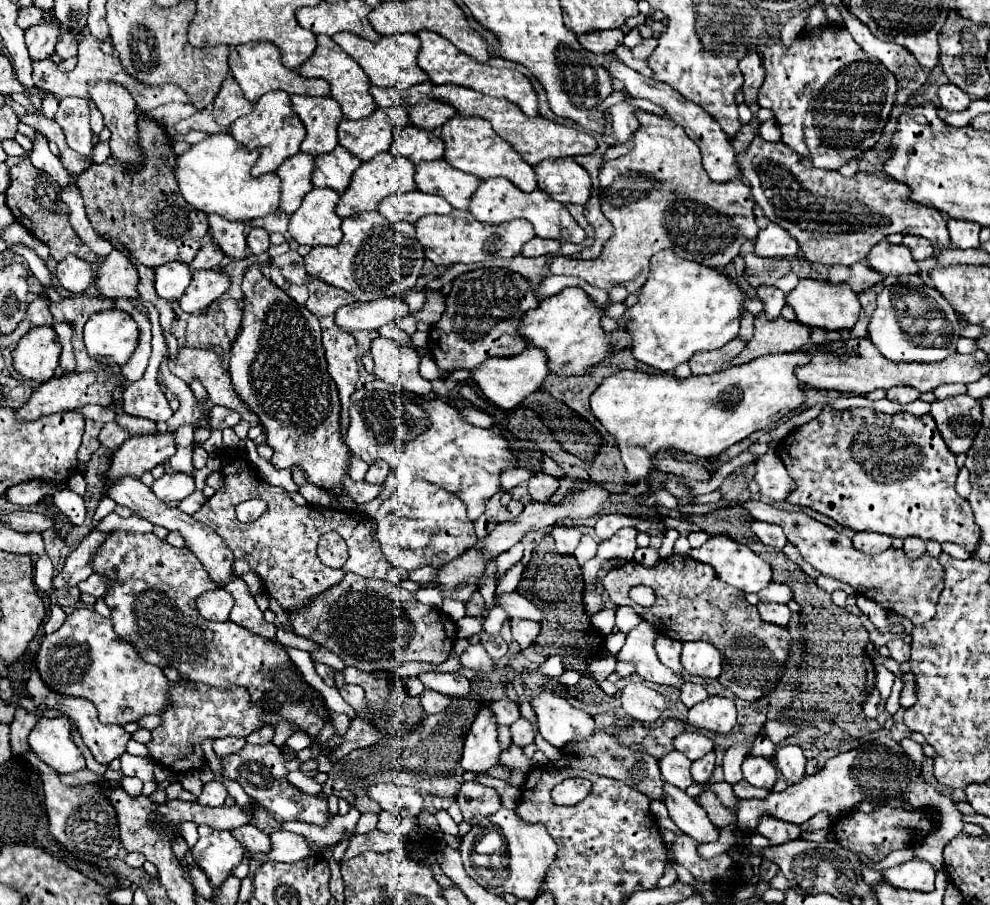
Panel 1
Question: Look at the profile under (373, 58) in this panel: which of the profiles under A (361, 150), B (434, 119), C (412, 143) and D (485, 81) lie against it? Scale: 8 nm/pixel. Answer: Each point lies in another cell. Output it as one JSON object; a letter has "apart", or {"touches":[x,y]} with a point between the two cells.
{"A":"apart","B":{"touches":[399,87]},"C":"apart","D":{"touches":[416,59]}}

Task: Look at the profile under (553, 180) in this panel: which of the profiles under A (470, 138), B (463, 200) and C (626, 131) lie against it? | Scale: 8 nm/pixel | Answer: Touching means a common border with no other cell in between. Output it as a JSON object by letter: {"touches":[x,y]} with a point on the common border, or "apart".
{"A":{"touches":[535,176]},"B":"apart","C":"apart"}

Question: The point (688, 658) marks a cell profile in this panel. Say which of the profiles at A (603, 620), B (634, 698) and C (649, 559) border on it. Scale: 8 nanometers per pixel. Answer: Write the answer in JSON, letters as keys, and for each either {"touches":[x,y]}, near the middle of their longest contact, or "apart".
{"A":"apart","B":"apart","C":"apart"}

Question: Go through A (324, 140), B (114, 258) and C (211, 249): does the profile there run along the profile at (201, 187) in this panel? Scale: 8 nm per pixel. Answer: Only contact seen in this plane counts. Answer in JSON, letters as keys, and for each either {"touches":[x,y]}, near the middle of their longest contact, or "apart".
{"A":"apart","B":"apart","C":"apart"}

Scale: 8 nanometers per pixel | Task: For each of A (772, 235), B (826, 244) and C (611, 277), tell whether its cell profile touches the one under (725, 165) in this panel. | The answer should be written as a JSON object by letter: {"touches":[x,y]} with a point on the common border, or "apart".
{"A":"apart","B":{"touches":[739,165]},"C":{"touches":[700,153]}}

